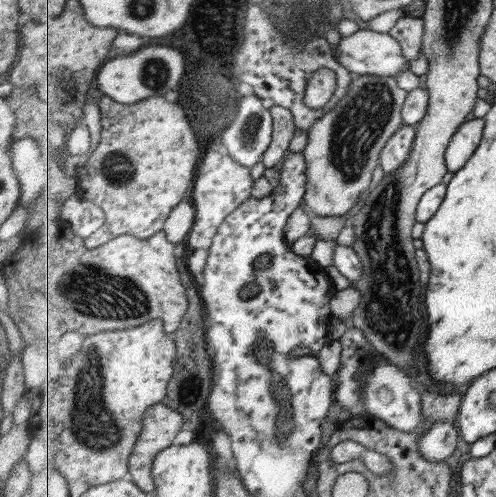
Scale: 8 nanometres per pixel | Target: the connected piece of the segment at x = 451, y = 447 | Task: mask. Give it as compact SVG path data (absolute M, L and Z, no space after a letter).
M437 421L419 437L419 450L431 462L449 462L459 446L459 430L449 421Z

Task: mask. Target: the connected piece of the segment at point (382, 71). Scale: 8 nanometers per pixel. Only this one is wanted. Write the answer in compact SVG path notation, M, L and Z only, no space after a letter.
M360 27L357 32L339 40L337 50L333 51L335 59L347 67L353 74L373 74L375 76L399 76L399 72L409 70L409 59L405 57L399 41L391 33L377 32Z

